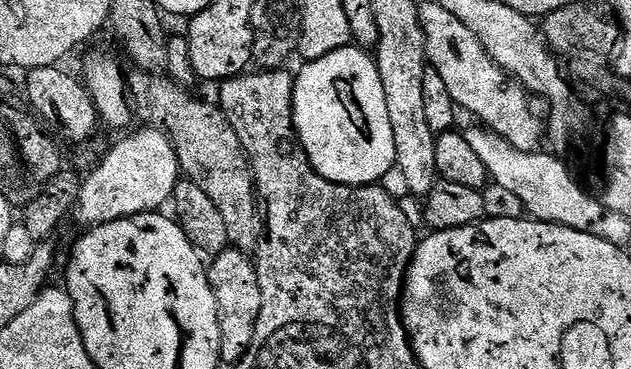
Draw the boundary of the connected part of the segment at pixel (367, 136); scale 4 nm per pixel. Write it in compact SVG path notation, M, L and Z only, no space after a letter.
M348 46L341 50L333 50L333 54L325 54L325 58L312 60L302 65L303 69L295 76L295 129L299 135L301 146L317 174L334 184L373 184L378 185L383 175L395 166L395 143L393 142L393 126L389 126L389 109L385 106L385 86L381 86L381 74L374 59L358 46Z

